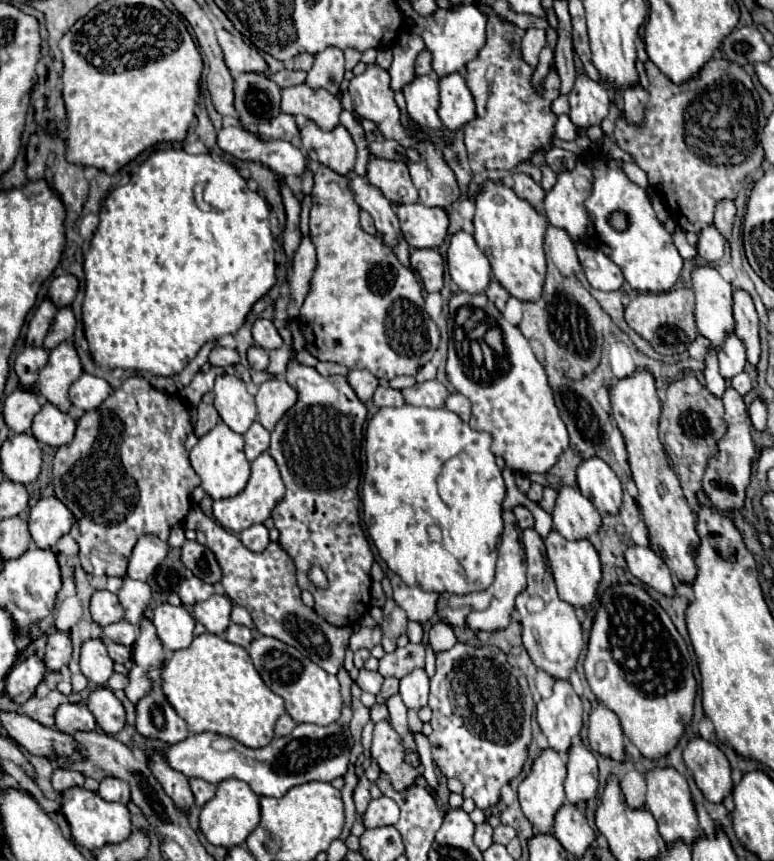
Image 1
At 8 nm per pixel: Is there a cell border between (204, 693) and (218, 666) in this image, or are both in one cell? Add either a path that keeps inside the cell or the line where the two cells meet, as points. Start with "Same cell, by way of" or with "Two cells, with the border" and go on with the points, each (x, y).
Same cell, by way of (212, 681)

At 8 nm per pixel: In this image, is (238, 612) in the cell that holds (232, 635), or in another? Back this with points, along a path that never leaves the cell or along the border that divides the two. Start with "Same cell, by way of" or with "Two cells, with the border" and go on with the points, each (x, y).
Two cells, with the border (231, 622), (237, 623), (238, 625), (243, 625), (244, 627), (248, 627), (248, 629), (251, 629), (253, 632), (257, 633)

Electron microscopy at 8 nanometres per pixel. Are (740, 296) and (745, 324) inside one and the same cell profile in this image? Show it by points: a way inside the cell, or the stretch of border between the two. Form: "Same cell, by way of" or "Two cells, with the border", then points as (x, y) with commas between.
Same cell, by way of (739, 315)

